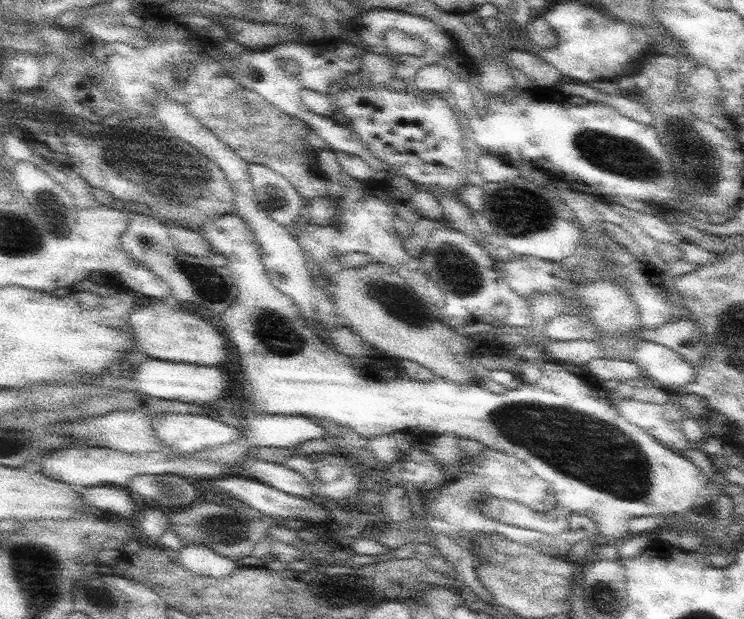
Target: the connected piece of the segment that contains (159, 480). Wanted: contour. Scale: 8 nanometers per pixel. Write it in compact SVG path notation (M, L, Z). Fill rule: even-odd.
M176 474L135 476L129 484L129 490L162 506L162 510L189 508L196 498L194 481Z

